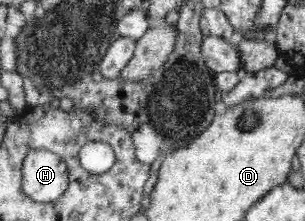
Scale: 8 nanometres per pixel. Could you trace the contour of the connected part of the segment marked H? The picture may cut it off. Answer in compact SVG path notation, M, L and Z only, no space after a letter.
M47 150L25 154L21 173L23 190L36 203L58 201L69 188L66 161Z

